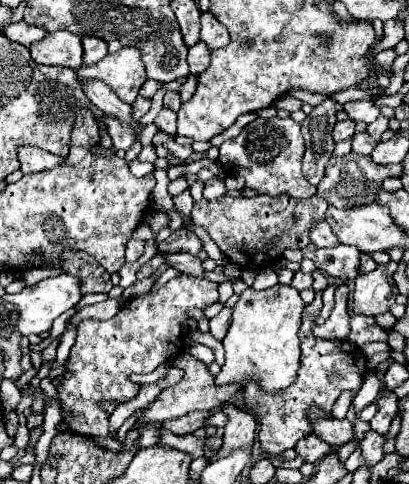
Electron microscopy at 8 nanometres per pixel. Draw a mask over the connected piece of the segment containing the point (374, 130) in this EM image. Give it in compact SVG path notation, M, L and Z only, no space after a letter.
M379 116L373 124L369 124L369 126L367 126L367 132L369 132L375 140L379 140L379 138L381 138L381 134L383 134L387 128L389 128L389 126L387 126L387 118L385 118L385 116Z

